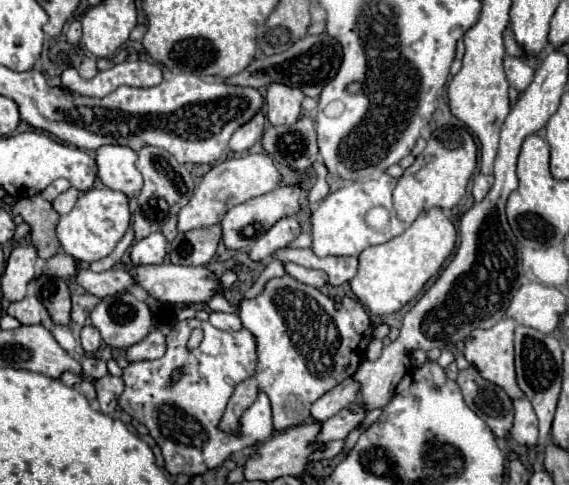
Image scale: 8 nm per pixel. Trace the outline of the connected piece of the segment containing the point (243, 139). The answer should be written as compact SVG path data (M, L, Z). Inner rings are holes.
M258 112L258 116L254 116L254 120L250 120L250 124L244 124L242 128L238 128L234 132L234 136L230 138L230 150L232 152L246 152L250 150L264 134L264 114Z

